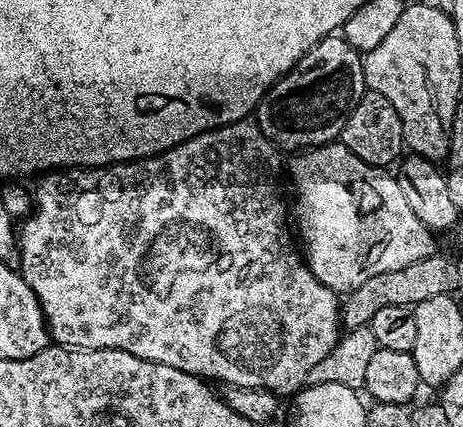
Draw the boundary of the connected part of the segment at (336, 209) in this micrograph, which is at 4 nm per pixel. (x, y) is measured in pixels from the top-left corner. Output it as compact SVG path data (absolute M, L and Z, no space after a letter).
M338 141L324 147L304 149L292 159L295 159L291 163L291 179L295 182L293 227L298 242L307 243L305 262L321 285L336 293L346 293L357 285L365 285L365 281L377 277L377 273L389 273L389 269L413 265L413 261L421 261L436 250L436 236L409 209L394 174L370 167Z

